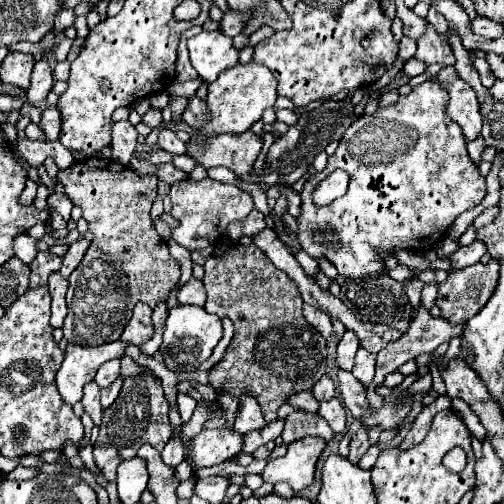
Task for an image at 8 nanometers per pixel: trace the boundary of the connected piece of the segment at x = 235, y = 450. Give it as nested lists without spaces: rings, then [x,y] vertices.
[[[216,428],[202,432],[190,442],[190,458],[196,466],[214,466],[222,464],[240,454],[244,446],[244,436],[232,428]]]

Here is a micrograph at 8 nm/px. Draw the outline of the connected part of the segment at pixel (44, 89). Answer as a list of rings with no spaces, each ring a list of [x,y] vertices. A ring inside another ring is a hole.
[[[48,60],[36,62],[34,72],[32,72],[32,86],[26,92],[28,102],[40,104],[48,96],[48,92],[52,90],[52,84],[54,84],[54,78],[52,78],[52,68],[50,68]]]

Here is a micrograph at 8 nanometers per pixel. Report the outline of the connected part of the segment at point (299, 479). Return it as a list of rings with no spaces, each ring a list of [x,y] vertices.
[[[320,438],[296,440],[288,446],[286,456],[276,458],[264,468],[262,476],[270,484],[288,482],[296,492],[306,490],[314,484],[316,464],[324,448],[326,448],[326,442]]]

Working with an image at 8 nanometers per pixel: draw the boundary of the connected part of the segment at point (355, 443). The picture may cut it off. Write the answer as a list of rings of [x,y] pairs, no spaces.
[[[360,428],[354,436],[352,436],[352,442],[350,442],[350,462],[352,464],[358,464],[358,460],[364,456],[364,452],[368,450],[370,442],[368,442],[368,430],[366,428]]]

